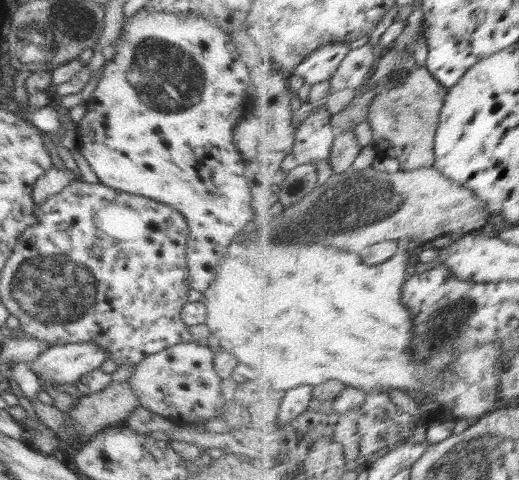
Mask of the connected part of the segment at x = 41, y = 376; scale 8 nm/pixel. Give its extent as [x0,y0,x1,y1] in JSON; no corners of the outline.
[29,342,107,390]

